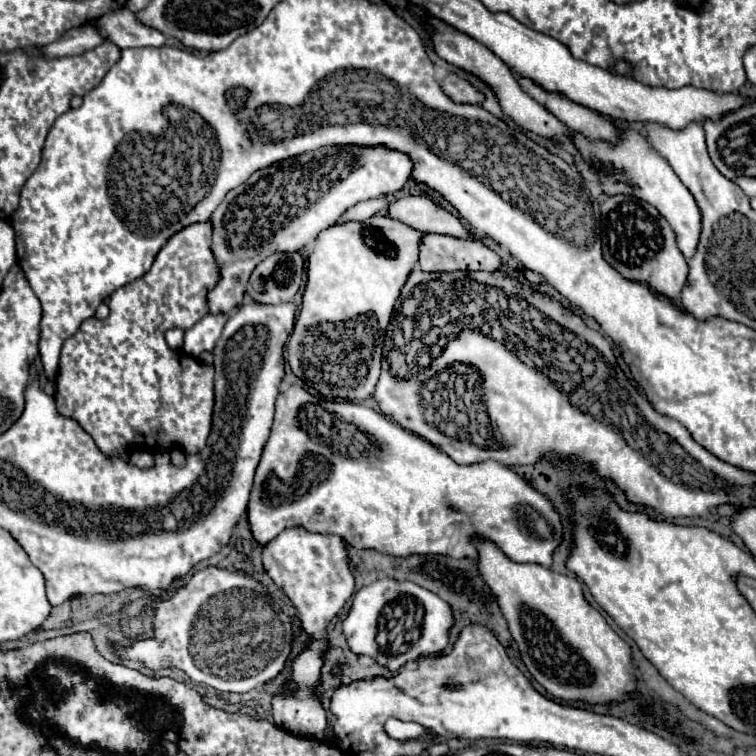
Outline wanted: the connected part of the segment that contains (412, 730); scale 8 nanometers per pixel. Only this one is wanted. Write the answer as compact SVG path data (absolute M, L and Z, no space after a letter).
M389 719L385 723L385 731L387 735L391 735L391 739L399 739L399 741L423 739L423 727L419 727L419 723L403 723L399 719Z

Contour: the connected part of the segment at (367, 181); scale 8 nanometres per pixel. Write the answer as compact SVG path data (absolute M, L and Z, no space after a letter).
M323 147L309 153L303 153L299 157L285 159L283 163L273 163L271 167L255 171L247 183L241 183L239 187L231 189L221 205L213 211L209 223L213 227L211 233L211 253L215 255L215 263L219 263L219 283L207 291L207 307L209 313L231 313L245 295L245 285L249 281L251 271L259 261L273 255L275 251L301 251L309 243L315 241L319 231L335 225L335 221L353 207L355 203L383 197L389 193L399 191L411 175L411 159L403 153L389 151L385 147Z

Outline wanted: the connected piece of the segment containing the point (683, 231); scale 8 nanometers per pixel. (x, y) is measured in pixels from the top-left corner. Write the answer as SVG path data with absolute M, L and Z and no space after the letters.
M623 127L623 141L619 145L609 145L603 141L589 141L579 133L573 133L573 143L569 145L571 155L575 157L577 171L589 179L599 181L603 193L607 195L635 195L647 203L651 203L673 227L677 235L679 251L691 259L695 255L695 247L699 245L699 231L701 231L701 211L695 203L695 197L681 179L675 175L671 165L649 145L649 141L637 133L635 129Z

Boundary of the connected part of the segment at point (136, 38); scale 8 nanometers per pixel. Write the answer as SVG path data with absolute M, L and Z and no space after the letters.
M127 7L107 13L95 21L95 29L103 39L115 43L119 49L131 47L161 47L165 45L165 35L137 19Z

